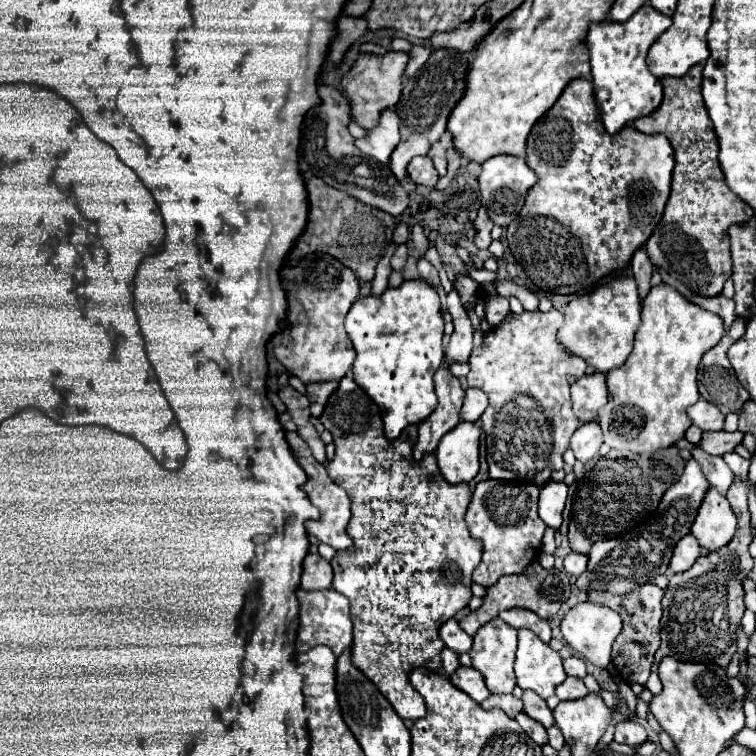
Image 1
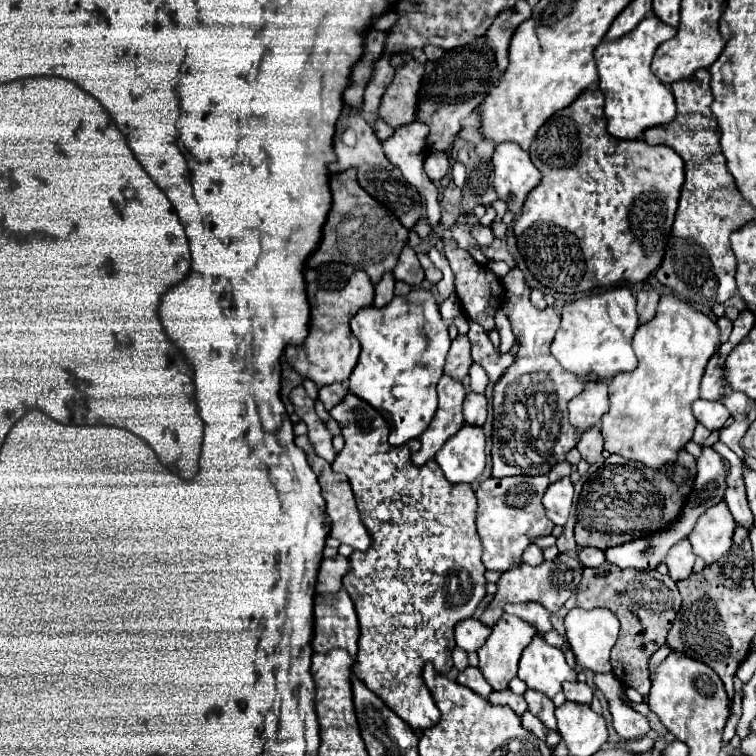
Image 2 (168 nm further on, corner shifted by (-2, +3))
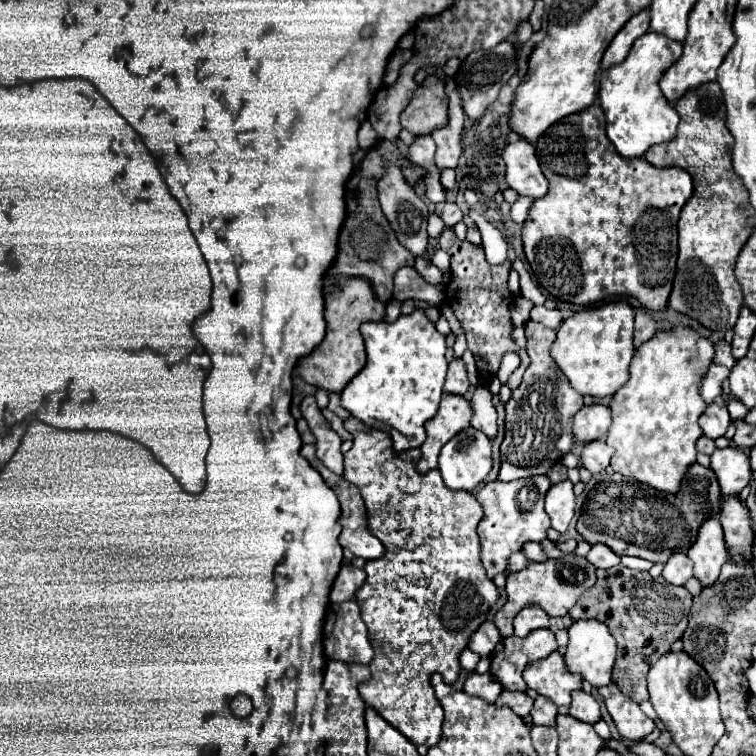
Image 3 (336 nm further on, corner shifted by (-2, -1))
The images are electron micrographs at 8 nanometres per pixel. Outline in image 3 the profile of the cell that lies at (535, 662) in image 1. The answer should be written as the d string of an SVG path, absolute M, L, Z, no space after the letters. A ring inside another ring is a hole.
M552 652L548 658L530 662L524 670L524 680L528 688L536 690L540 696L546 696L558 706L570 706L570 694L582 688L582 678L566 670L564 658L558 652Z

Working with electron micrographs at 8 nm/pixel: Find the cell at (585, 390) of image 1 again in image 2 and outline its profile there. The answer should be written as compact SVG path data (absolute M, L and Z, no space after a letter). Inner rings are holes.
M588 380L584 390L574 396L568 404L570 424L576 430L586 430L596 426L602 414L608 410L608 384L602 380Z

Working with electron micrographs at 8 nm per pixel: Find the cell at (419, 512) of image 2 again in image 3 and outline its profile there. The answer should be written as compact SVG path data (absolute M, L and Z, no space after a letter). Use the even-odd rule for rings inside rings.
M356 418L346 420L346 428L354 434L354 446L344 454L344 478L360 488L368 510L368 528L386 546L382 558L366 562L364 570L368 578L356 592L362 620L374 642L374 660L370 662L372 678L360 684L360 696L412 744L420 746L430 742L430 746L436 746L442 738L444 710L436 702L430 676L438 672L448 684L458 680L458 654L468 648L470 634L478 630L486 620L488 610L498 600L498 590L480 562L480 540L476 528L484 512L474 494L446 488L438 470L418 474L412 458L402 462L400 452L392 450L392 438L386 432L364 430Z

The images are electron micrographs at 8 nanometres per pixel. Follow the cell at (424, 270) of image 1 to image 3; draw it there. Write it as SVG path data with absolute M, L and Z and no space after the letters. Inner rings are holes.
M416 258L416 264L414 264L416 272L430 284L444 284L444 274L432 264L428 262L426 258Z

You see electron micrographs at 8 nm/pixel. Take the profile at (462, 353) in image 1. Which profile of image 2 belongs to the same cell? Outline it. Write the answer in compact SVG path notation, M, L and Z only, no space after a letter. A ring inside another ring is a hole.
M458 334L452 344L450 344L450 350L448 350L448 356L446 356L446 366L444 366L444 374L452 376L452 378L458 378L462 380L466 374L468 374L468 368L472 364L472 356L470 356L470 340L468 336L462 336Z

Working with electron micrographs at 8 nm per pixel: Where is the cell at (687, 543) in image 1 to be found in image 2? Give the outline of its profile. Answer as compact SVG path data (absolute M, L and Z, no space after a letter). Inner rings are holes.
M688 538L680 540L668 554L666 554L666 566L670 568L670 578L672 580L684 580L692 574L694 566L694 552L688 542Z

